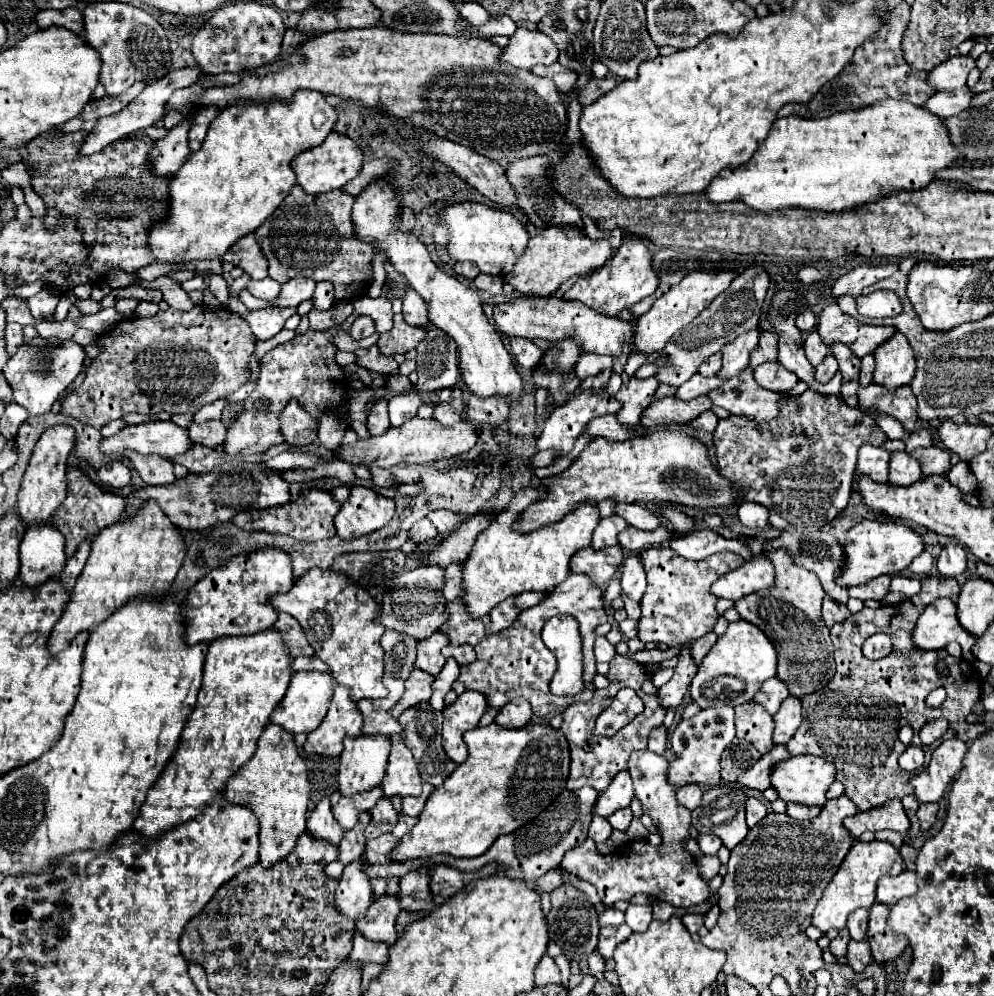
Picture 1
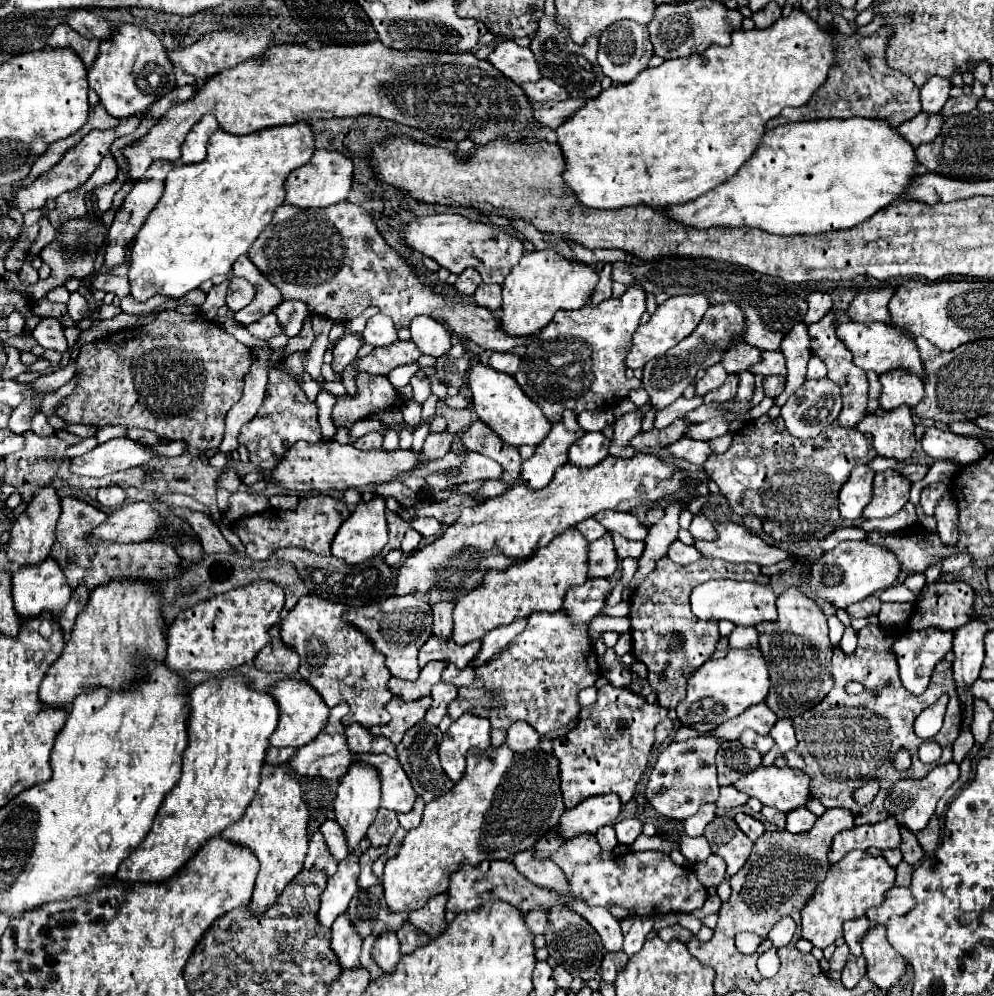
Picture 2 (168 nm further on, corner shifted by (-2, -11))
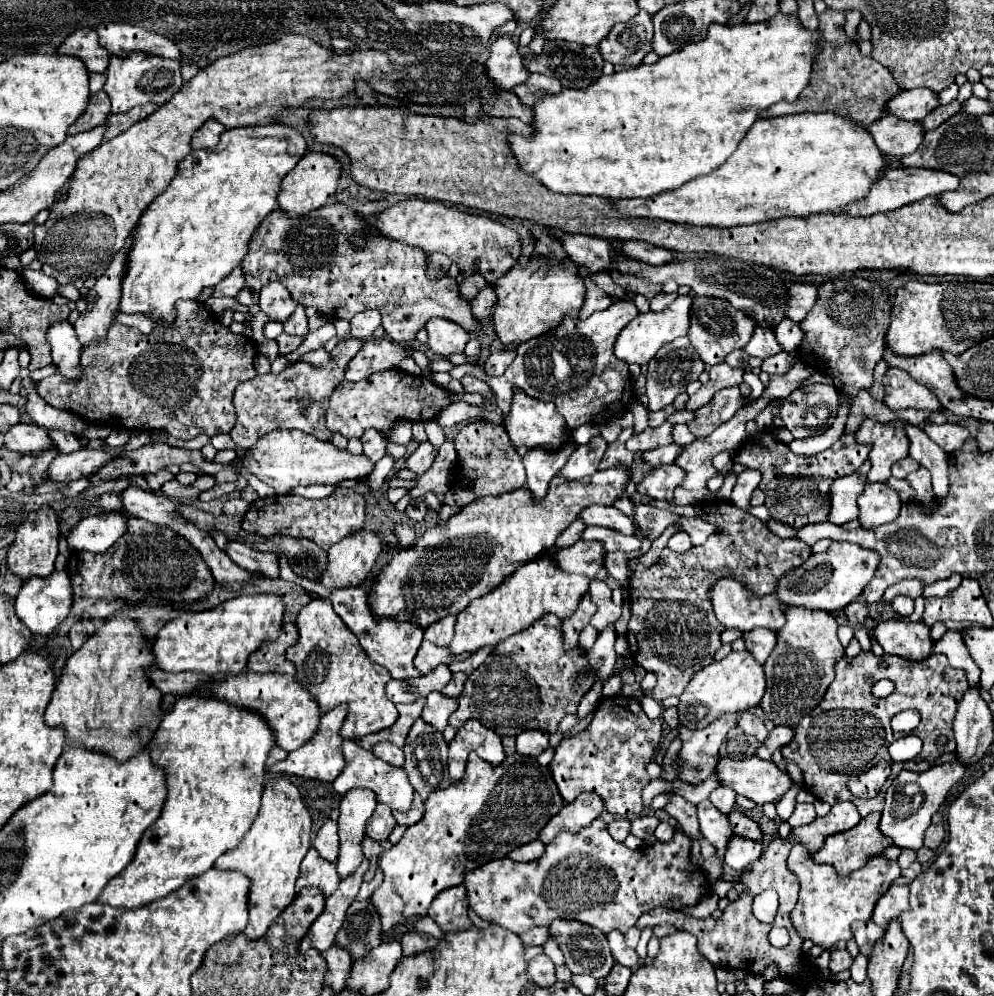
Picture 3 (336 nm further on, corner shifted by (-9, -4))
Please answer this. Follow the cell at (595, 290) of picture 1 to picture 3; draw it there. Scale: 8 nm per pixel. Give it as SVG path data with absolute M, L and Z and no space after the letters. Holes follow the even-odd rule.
M617 301L605 311L595 311L585 321L565 315L549 333L521 343L515 361L501 377L489 377L477 365L455 365L449 373L455 379L475 375L489 383L497 395L497 409L501 413L509 411L513 387L519 387L539 401L555 403L569 429L577 429L583 423L605 423L617 413L623 413L633 399L631 373L627 363L615 357L613 345L621 329L625 329L637 315L639 311L633 301Z

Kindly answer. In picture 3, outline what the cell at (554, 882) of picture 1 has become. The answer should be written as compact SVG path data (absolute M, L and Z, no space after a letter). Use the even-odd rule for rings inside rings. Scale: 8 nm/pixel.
M533 927L533 929L525 931L525 933L521 933L521 941L523 941L525 947L529 947L529 945L543 945L549 937L551 937L549 927Z

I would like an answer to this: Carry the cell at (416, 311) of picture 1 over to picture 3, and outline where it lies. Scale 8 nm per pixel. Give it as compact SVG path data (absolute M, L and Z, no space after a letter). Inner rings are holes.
M439 317L427 321L425 331L429 335L427 343L429 349L439 357L447 357L451 353L463 353L467 341L471 339L469 333L465 333L465 329L461 329L457 323Z

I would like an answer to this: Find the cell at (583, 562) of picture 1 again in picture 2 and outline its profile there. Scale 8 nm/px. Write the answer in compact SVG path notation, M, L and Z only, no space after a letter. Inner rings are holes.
M604 578L598 580L586 580L584 586L572 588L566 598L562 610L566 616L570 616L574 626L588 624L596 614L600 614L602 606L606 604L606 598L610 594L610 584Z

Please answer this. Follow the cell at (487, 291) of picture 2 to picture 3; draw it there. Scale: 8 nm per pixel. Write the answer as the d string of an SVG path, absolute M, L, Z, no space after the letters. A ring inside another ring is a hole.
M485 285L485 289L481 289L481 293L471 301L473 305L473 315L479 321L487 321L491 317L491 311L497 303L497 295L495 295L495 287L493 285Z

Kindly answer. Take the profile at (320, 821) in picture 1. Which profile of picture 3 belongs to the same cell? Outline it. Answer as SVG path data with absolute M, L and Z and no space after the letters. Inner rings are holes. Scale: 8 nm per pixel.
M311 847L301 863L301 875L297 879L297 893L303 887L317 887L329 897L337 885L339 885L339 875L337 875L337 865L331 861L325 861L315 847Z

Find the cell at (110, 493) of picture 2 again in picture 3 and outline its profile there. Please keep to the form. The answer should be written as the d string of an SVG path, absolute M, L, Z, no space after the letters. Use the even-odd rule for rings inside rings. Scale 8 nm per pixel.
M109 491L109 493L103 493L101 495L101 509L103 511L117 511L117 509L121 509L123 505L121 505L121 495L119 493L115 493L115 491Z

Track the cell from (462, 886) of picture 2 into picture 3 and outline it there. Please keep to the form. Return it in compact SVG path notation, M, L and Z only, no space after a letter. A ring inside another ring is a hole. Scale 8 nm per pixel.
M597 819L577 833L559 833L557 839L547 845L543 857L537 861L515 863L509 857L493 859L473 871L467 871L463 883L467 889L469 907L481 919L503 925L517 935L521 935L525 929L531 929L531 925L549 925L553 919L577 919L581 923L599 927L605 935L611 929L625 933L643 913L655 907L683 909L685 905L695 905L709 891L709 881L705 873L691 863L689 851L691 839L681 833L675 833L673 839L665 843L643 845L635 851L625 849L623 843L615 841L607 833L607 825Z

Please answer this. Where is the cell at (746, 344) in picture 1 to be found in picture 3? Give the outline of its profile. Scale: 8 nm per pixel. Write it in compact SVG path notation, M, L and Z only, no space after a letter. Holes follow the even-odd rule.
M737 385L721 389L707 405L697 409L697 417L689 423L689 429L695 433L695 437L707 437L715 427L729 421L749 401L751 397L741 395Z

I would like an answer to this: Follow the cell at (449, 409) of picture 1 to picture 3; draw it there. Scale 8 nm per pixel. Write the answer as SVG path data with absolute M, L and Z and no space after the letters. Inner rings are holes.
M423 441L423 443L415 449L415 453L411 453L411 455L407 457L405 467L411 469L411 471L415 471L417 475L421 475L421 473L425 473L425 471L433 465L435 457L437 457L437 449L431 445L431 441Z

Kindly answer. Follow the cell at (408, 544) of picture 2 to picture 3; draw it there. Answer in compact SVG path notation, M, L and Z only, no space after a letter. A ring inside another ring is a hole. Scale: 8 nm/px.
M395 525L395 535L397 535L399 543L401 543L405 549L411 547L411 545L415 543L415 539L417 539L413 527L409 527L409 525Z

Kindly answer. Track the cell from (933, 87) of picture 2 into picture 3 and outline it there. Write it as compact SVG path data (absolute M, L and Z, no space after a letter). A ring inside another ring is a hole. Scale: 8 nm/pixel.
M917 87L903 91L901 95L889 101L889 113L905 121L921 121L935 107L939 107L939 95L927 87Z

